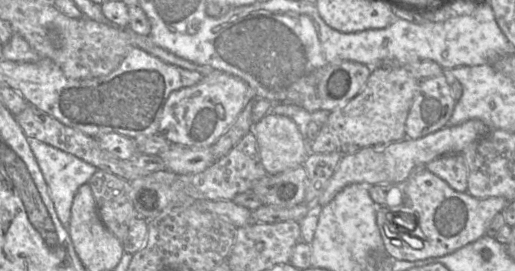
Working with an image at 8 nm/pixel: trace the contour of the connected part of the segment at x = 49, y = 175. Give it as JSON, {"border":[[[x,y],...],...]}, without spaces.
{"border":[[[27,137],[27,142],[47,184],[56,214],[62,225],[68,230],[74,196],[79,187],[87,184],[98,169],[70,153],[43,143],[33,137]]]}

